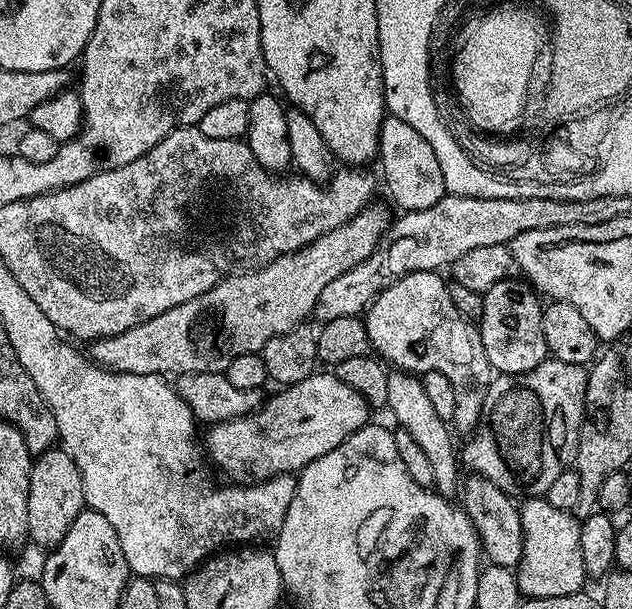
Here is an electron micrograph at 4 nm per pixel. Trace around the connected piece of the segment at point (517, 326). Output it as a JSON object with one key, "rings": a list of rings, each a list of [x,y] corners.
{"rings":[[[514,275],[505,277],[484,294],[480,332],[491,370],[502,375],[527,373],[535,369],[541,361],[547,360],[542,326],[543,308],[539,294],[525,280]]]}

